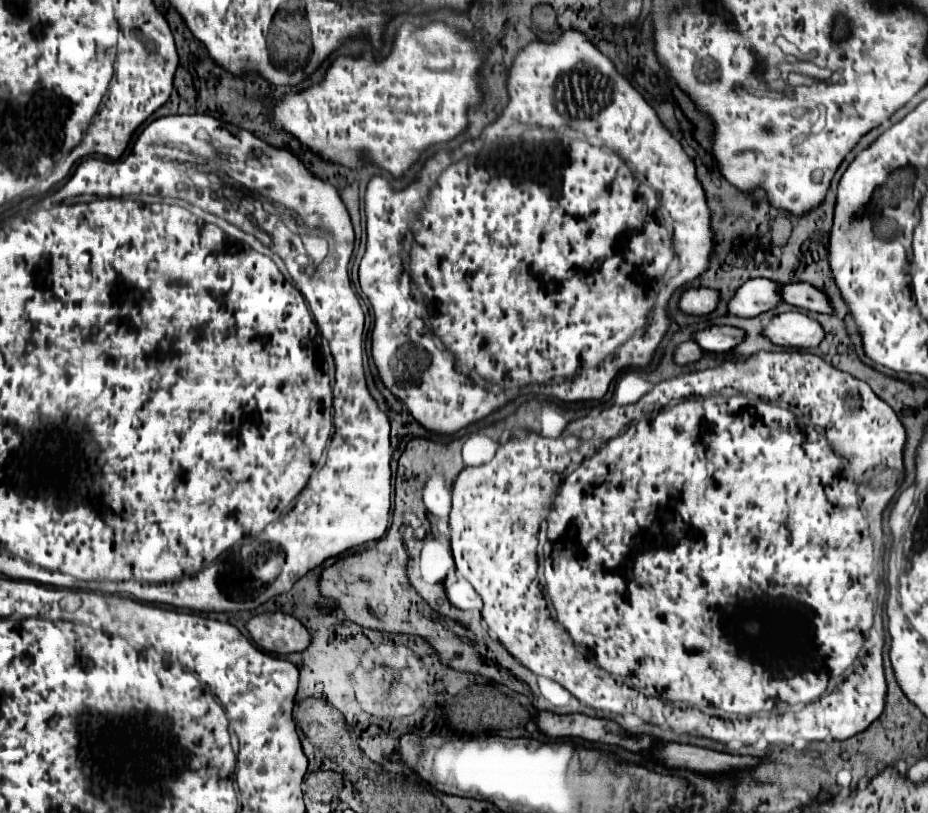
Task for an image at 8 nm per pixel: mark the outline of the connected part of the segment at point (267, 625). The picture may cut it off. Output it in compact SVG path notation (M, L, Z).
M284 612L256 614L246 622L246 628L258 646L274 654L302 652L310 644L310 634L300 620Z

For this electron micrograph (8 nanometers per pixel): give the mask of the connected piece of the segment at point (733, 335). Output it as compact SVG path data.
M710 326L702 328L694 334L696 344L706 352L728 352L742 340L744 332L740 328L730 326Z

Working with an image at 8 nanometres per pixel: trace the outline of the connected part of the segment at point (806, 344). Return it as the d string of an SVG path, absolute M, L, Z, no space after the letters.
M788 312L774 316L770 324L762 328L762 336L784 348L816 348L824 338L824 330L806 314Z

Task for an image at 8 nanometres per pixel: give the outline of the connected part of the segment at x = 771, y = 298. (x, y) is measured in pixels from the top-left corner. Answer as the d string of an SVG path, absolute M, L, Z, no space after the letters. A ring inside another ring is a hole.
M754 278L744 282L728 300L728 314L754 318L762 312L772 310L780 302L778 288L780 284L766 278Z

